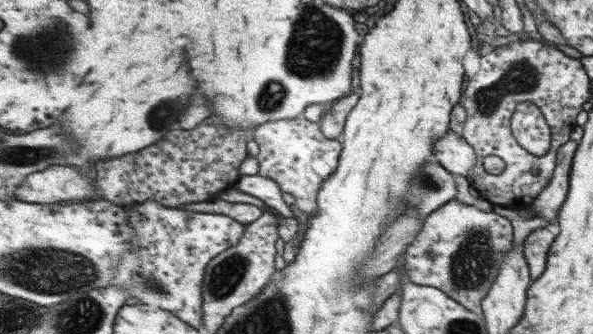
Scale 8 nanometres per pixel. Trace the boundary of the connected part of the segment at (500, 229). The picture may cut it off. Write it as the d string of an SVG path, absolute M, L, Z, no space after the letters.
M453 199L424 219L419 234L405 250L407 277L417 285L436 286L473 313L481 314L485 296L513 247L513 231L507 217Z

